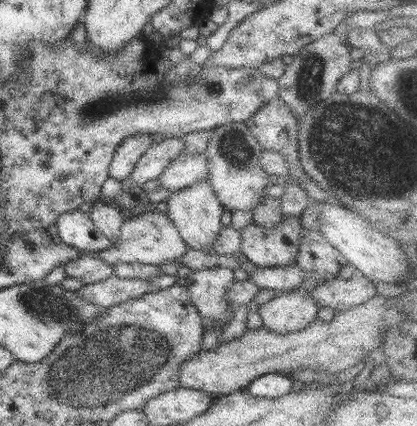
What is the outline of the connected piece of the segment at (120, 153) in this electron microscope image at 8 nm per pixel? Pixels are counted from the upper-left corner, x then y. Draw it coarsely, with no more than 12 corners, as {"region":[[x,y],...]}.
{"region":[[150,135],[124,139],[109,166],[109,178],[128,179],[150,148]]}

